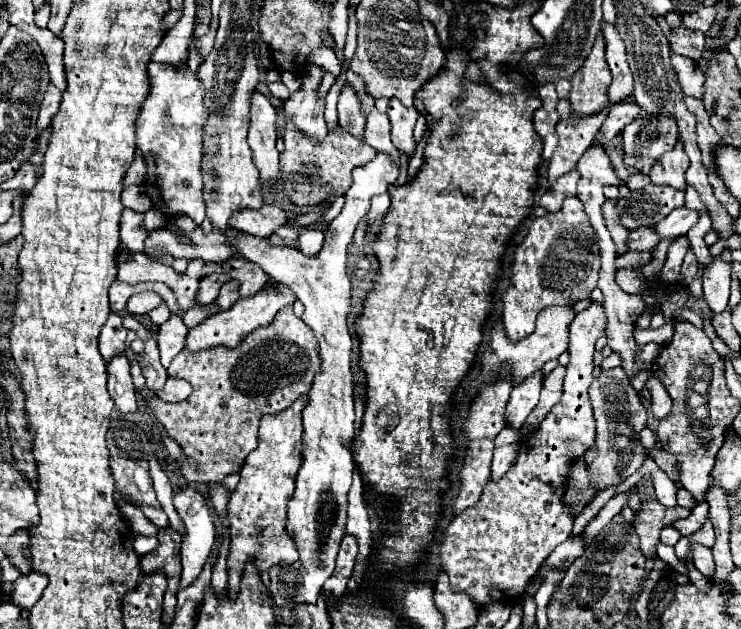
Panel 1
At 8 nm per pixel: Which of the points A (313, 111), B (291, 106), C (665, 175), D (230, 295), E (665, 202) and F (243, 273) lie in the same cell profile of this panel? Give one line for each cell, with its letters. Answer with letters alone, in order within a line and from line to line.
A B
C
D
E
F

